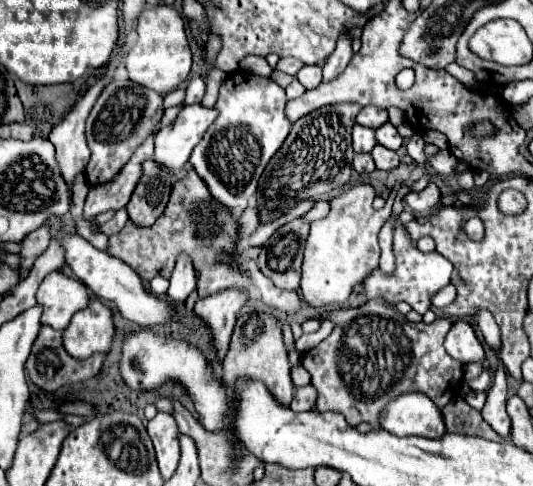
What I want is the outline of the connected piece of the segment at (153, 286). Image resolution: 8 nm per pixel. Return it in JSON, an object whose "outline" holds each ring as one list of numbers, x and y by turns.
{"outline":[[154,277,150,281,150,293,156,295,156,297,166,297,166,291,168,291,168,279,164,277]]}

